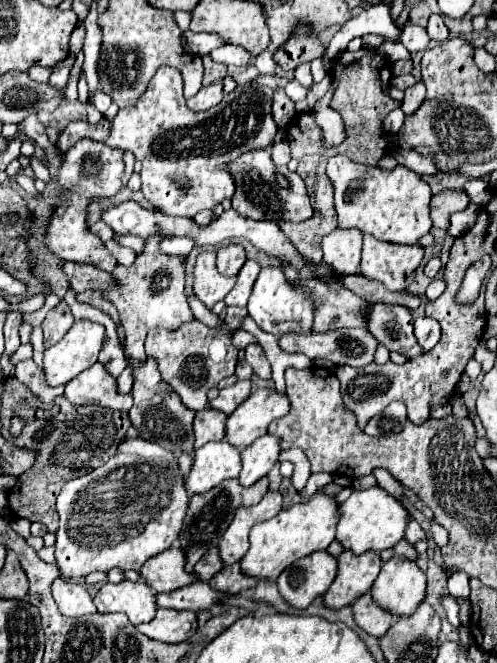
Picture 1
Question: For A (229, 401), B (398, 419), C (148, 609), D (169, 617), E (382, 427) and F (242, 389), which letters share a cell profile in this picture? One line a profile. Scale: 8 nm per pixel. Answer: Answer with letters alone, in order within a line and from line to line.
A F
B E
C
D

